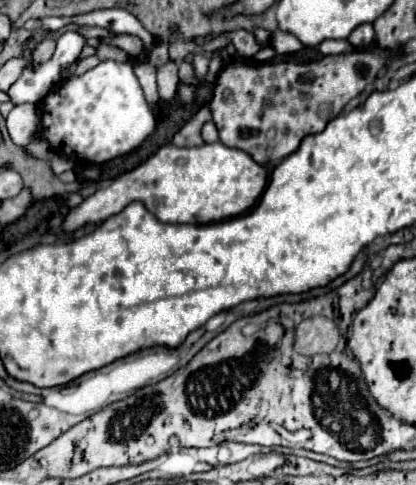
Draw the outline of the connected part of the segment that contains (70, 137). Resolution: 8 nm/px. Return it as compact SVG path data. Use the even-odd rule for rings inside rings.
M104 60L96 68L88 70L84 76L74 76L72 80L66 80L64 84L60 84L60 90L54 90L44 98L44 102L40 104L40 112L42 132L46 132L46 140L54 150L64 150L68 158L80 158L96 164L108 162L118 156L126 156L156 130L156 116L144 100L142 88L130 62L122 64L114 60Z

